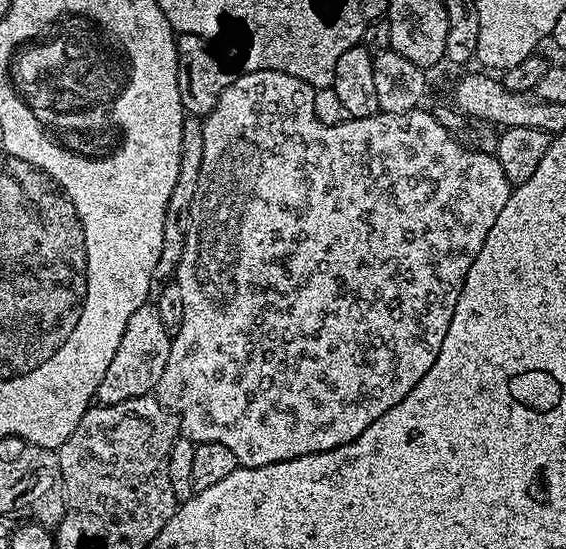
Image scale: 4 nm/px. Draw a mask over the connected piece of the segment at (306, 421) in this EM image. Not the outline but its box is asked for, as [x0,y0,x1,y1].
[157,70,513,468]

